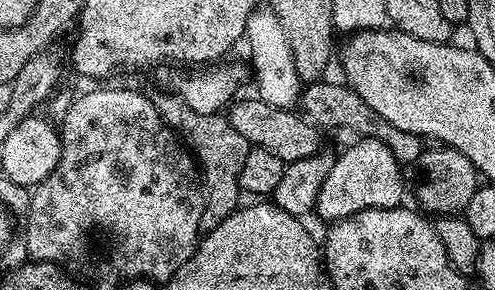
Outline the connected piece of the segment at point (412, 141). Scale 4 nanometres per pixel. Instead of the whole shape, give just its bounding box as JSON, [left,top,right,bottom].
[301,81,420,165]

